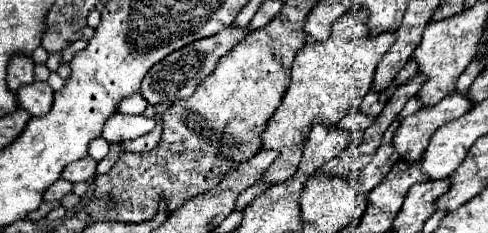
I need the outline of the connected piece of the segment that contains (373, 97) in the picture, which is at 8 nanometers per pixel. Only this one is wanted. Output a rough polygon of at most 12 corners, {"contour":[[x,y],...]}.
{"contour":[[377,92],[365,96],[359,110],[371,116],[379,116],[387,98]]}

